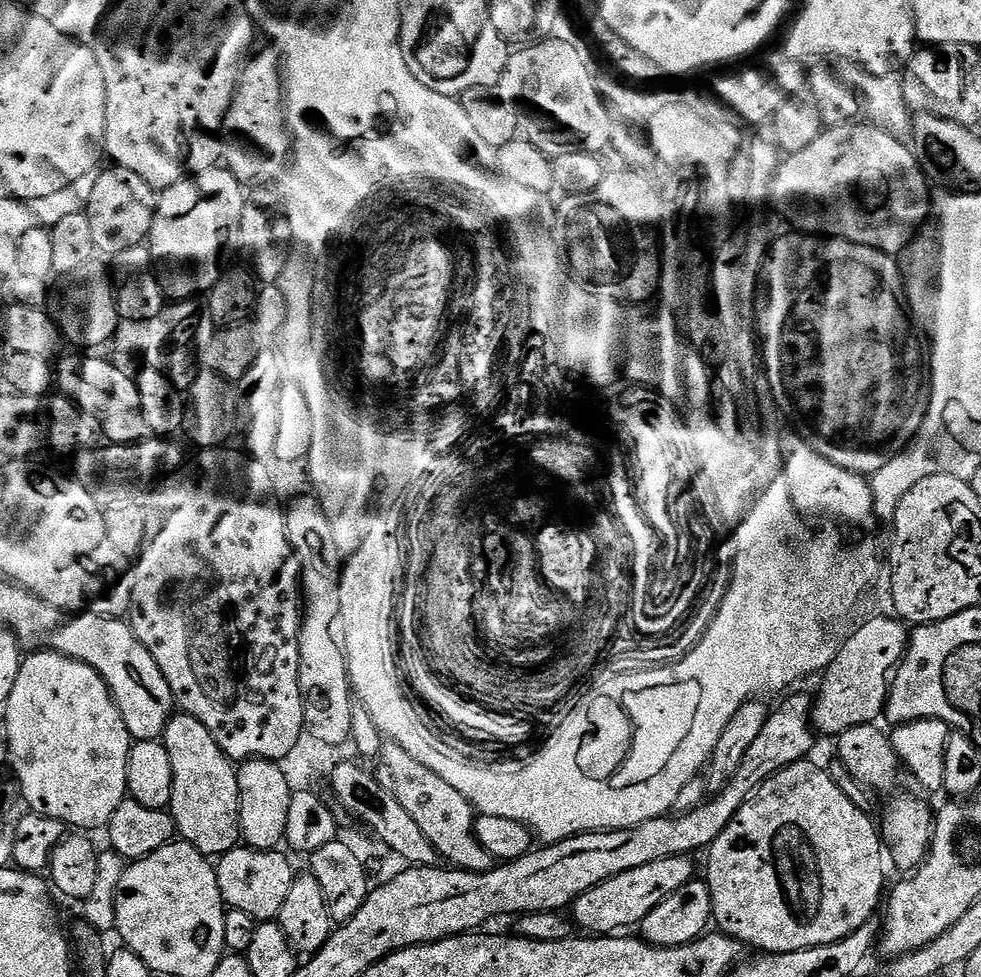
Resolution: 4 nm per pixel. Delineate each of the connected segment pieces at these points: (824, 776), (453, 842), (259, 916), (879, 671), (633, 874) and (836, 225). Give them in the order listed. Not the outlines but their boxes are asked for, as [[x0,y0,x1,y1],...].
[[706,760,886,954],[374,742,494,872],[214,846,298,922],[812,616,910,738],[570,856,697,934],[770,122,932,254]]

